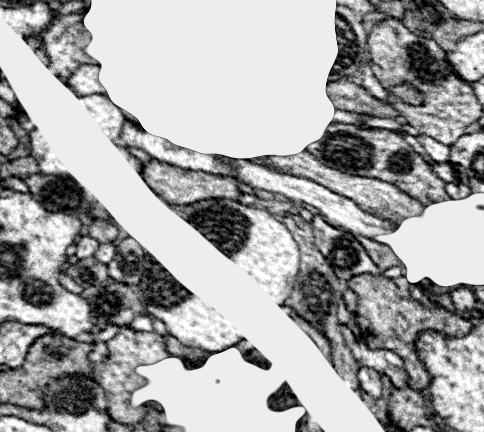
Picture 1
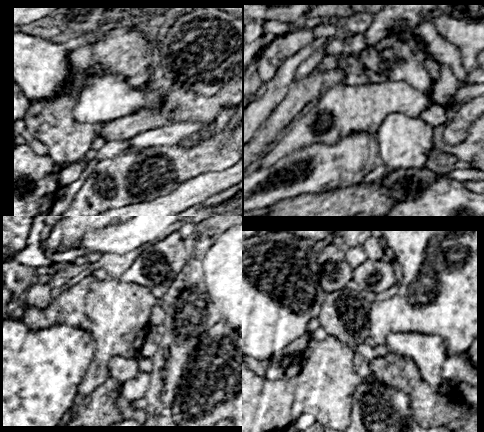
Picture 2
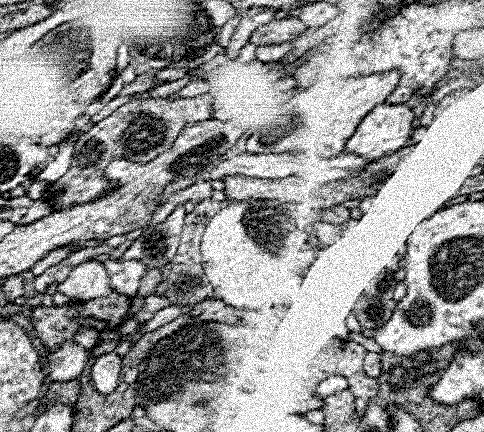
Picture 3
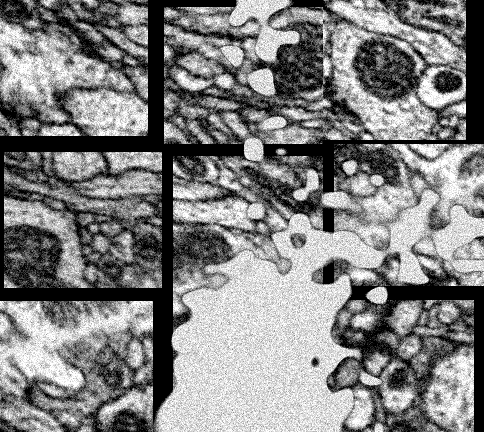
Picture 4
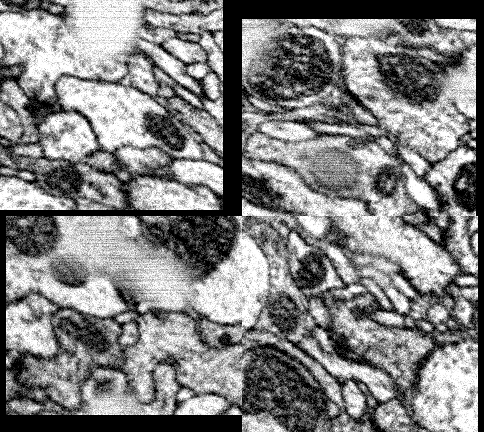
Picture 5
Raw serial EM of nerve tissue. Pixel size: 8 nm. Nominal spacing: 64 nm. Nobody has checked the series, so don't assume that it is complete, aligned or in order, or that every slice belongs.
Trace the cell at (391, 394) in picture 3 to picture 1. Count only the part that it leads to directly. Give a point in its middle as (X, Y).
(55, 357)

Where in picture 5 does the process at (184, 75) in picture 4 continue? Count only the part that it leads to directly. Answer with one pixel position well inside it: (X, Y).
(198, 71)

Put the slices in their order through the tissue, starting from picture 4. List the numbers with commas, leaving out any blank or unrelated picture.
4, 3, 5, 1, 2

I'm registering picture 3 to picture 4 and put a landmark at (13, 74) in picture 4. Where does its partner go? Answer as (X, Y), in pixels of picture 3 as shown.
(431, 58)

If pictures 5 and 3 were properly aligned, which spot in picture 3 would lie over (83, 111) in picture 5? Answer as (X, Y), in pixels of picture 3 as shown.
(371, 105)

